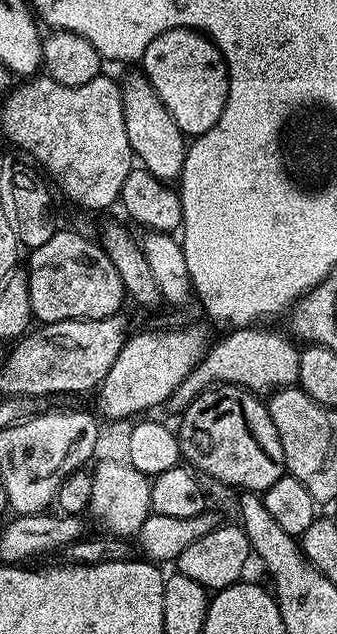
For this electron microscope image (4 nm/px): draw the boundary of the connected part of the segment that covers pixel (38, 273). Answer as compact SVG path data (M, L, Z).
M59 229L53 233L50 241L34 248L30 255L34 269L29 273L29 300L33 316L38 322L47 324L71 319L106 319L122 310L121 305L127 299L125 286L98 242L91 242L73 231Z

